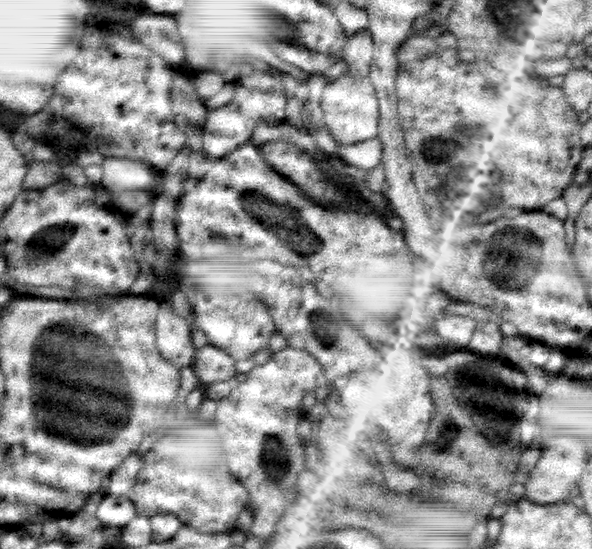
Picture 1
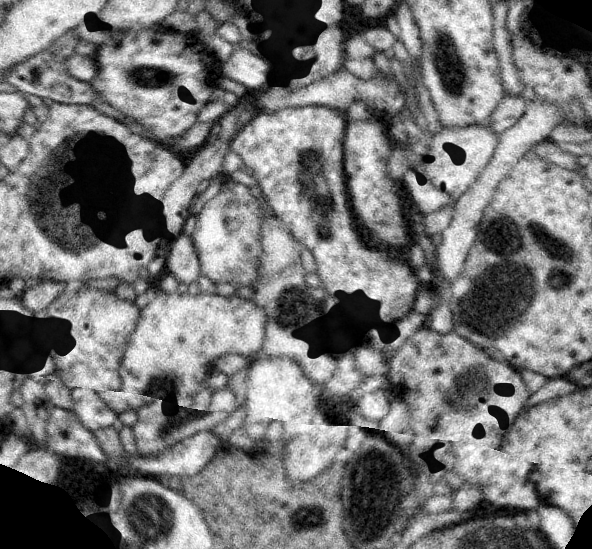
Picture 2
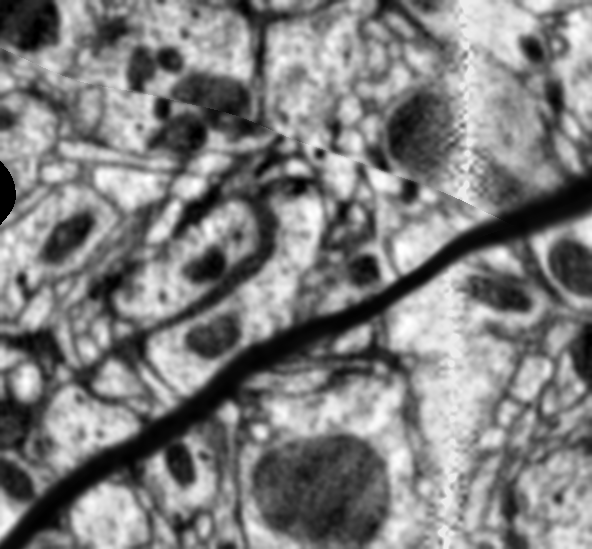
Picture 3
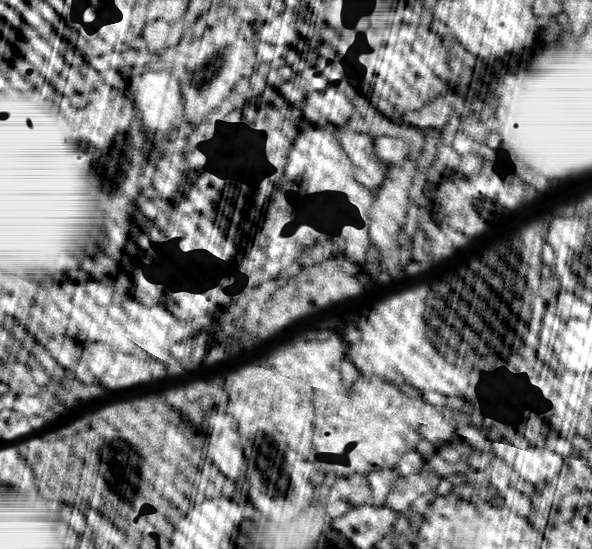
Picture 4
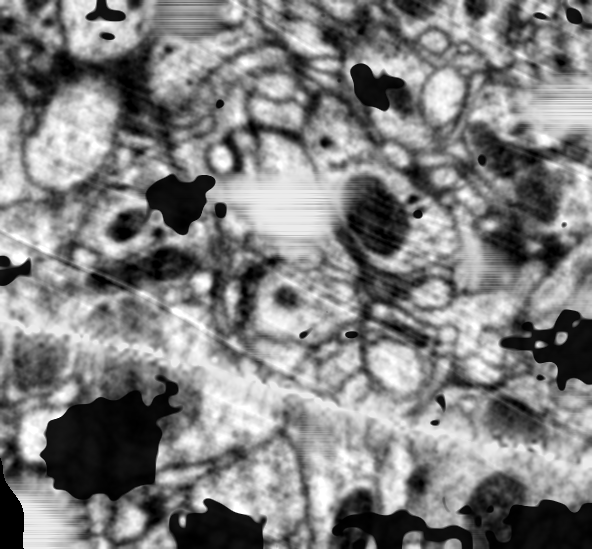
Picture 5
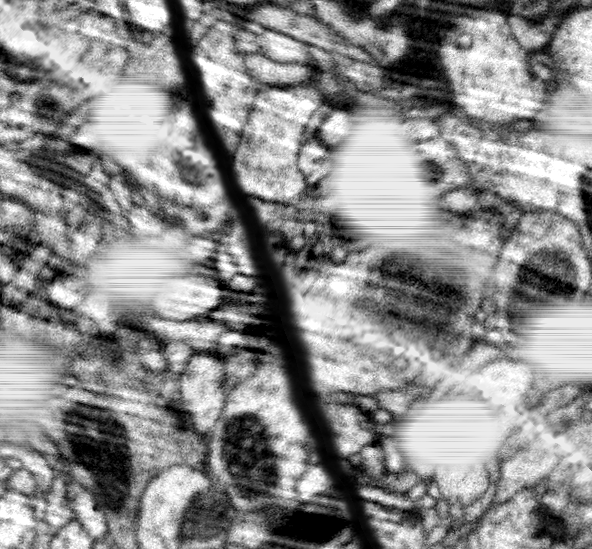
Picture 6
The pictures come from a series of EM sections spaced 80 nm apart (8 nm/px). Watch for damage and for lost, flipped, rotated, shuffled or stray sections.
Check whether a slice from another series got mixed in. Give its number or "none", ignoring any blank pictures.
none

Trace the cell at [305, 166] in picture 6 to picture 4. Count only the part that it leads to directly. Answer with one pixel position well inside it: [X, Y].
[368, 170]

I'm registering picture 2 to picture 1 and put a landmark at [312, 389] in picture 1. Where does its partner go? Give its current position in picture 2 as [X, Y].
[234, 349]

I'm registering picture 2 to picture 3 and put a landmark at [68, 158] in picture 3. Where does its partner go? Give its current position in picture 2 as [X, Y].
[526, 121]

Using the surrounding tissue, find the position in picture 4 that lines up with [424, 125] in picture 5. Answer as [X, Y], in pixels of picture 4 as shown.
[177, 122]

